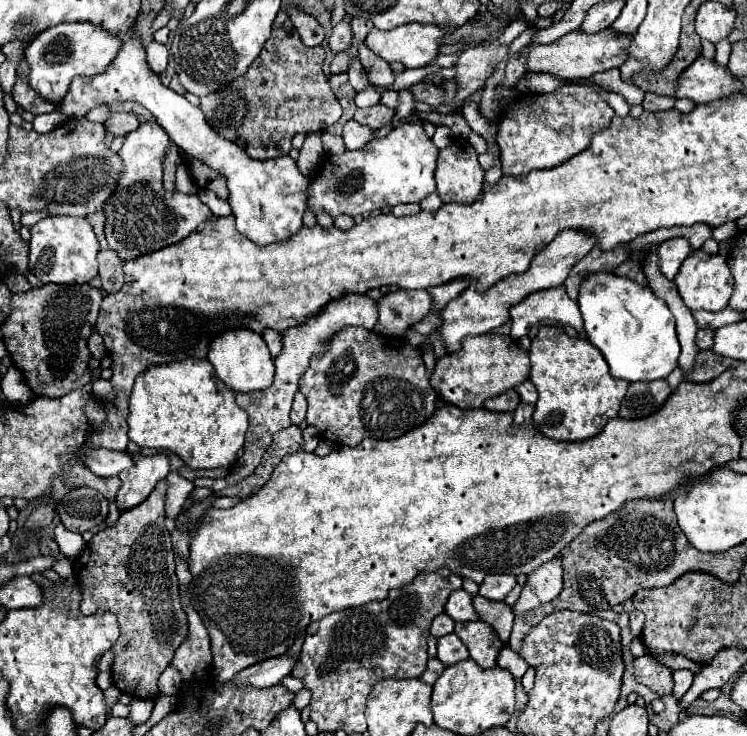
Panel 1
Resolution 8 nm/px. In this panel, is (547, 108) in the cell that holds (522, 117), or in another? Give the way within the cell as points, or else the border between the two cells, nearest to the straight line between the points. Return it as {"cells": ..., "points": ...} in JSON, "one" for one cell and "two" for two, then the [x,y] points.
{"cells":"one","points":[[533,109]]}

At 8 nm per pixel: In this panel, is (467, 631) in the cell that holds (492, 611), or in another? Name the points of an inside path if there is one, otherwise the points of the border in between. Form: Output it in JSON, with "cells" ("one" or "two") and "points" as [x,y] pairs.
{"cells":"two","points":[[479,619],[487,622],[489,626],[495,629],[504,645]]}

